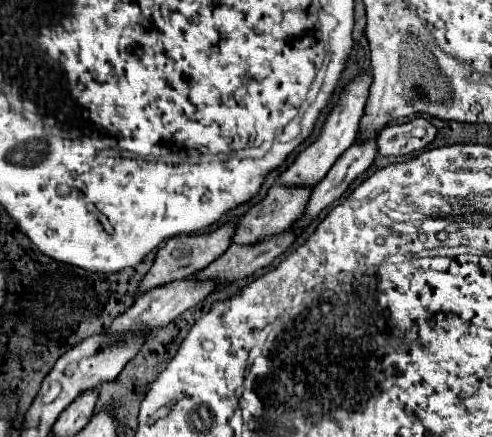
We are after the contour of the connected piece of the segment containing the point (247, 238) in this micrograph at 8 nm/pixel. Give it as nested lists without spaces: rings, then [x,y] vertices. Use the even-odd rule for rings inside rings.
[[[276,182],[268,190],[264,200],[254,204],[250,208],[250,212],[240,220],[238,230],[234,234],[234,242],[236,244],[250,244],[250,242],[258,242],[258,240],[266,238],[268,234],[278,234],[278,230],[286,230],[286,226],[290,226],[290,222],[294,222],[294,218],[304,214],[312,190],[314,190],[312,186],[286,186],[286,184]]]

